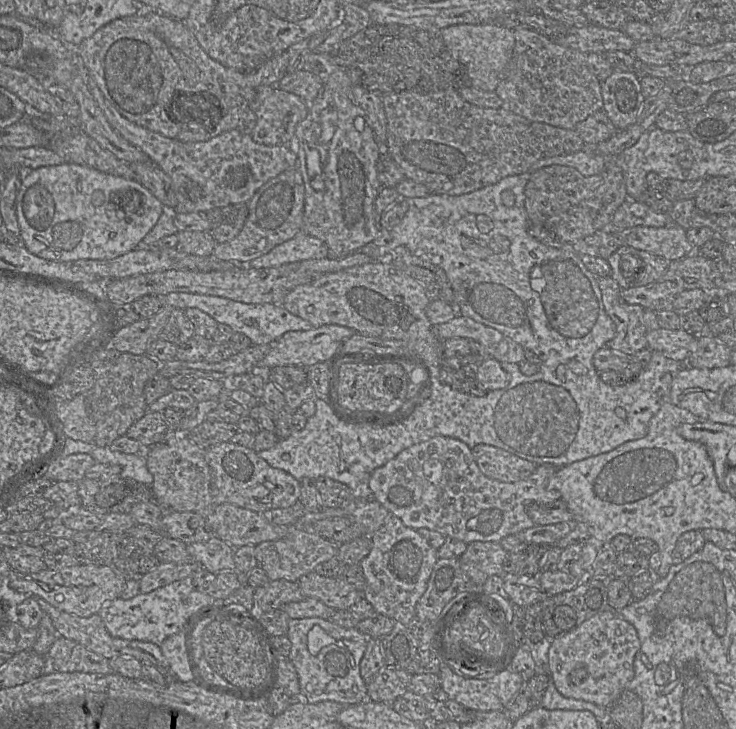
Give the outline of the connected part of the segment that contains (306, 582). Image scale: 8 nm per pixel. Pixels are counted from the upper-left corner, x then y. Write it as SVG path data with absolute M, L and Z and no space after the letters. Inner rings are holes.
M315 571L302 576L298 584L305 598L315 598L335 610L349 609L363 594L346 578L329 578Z

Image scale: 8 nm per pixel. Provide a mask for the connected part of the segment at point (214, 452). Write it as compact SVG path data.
M220 443L206 450L206 462L211 471L213 504L233 504L263 514L267 510L288 508L300 500L300 481L270 466L251 448Z

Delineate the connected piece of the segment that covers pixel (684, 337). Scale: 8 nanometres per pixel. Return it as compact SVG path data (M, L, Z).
M683 329L649 330L646 335L647 348L658 351L672 360L685 362L695 347L697 336Z

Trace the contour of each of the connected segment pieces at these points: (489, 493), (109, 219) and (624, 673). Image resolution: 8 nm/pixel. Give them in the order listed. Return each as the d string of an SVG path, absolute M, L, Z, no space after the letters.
M436 436L425 442L413 445L402 452L400 452L396 457L388 461L385 465L374 470L371 474L369 480L369 488L372 491L373 499L377 500L382 506L384 506L391 514L399 517L403 524L409 528L415 530L420 528L427 528L441 533L444 536L449 536L467 544L481 541L481 542L500 542L501 539L508 535L518 534L526 529L535 526L534 522L526 513L526 506L529 503L551 503L557 499L561 498L561 494L558 490L550 490L547 488L547 483L552 475L557 471L557 467L551 464L541 464L538 465L533 474L524 480L520 480L513 483L502 482L498 480L491 479L485 476L479 469L477 463L475 462L471 449L467 444L461 440L450 438L446 436Z
M64 162L58 165L43 166L23 172L21 189L17 196L17 220L20 228L20 242L24 247L41 258L56 260L61 262L74 262L80 259L107 260L116 258L131 250L139 248L141 240L155 226L161 214L165 211L164 205L138 180L127 179L118 175L113 175L99 171L95 168Z
M609 609L553 640L548 653L549 674L564 697L611 707L635 676L634 661L640 647L636 628Z

